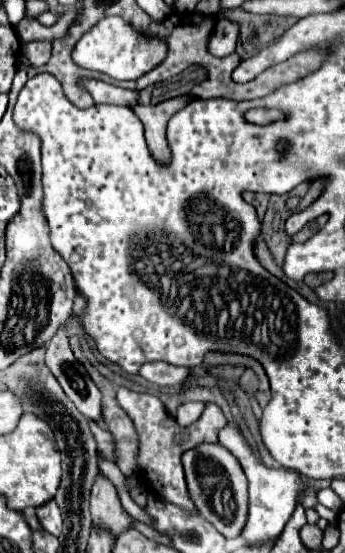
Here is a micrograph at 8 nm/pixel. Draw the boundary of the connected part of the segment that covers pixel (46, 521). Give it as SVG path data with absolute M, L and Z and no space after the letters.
M49 500L43 506L39 506L37 508L37 518L39 518L43 530L47 530L47 532L51 532L55 536L61 534L63 520L61 520L61 510L57 508L57 502L55 500Z

